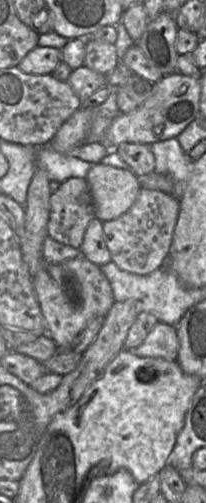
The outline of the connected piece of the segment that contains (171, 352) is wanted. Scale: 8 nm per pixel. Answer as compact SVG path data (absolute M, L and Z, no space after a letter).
M158 322L143 343L130 351L139 357L160 357L168 361L177 361L179 353L177 327Z

